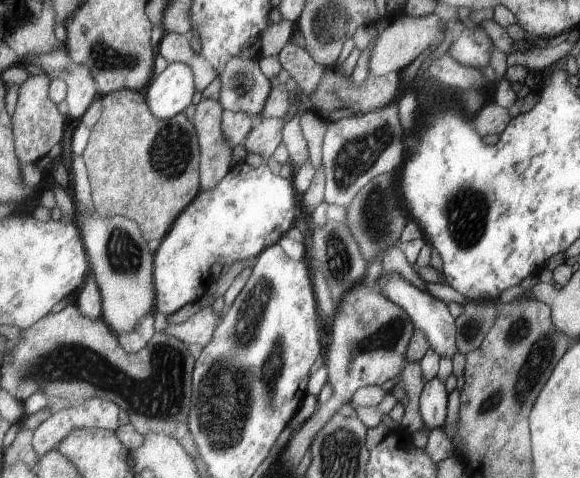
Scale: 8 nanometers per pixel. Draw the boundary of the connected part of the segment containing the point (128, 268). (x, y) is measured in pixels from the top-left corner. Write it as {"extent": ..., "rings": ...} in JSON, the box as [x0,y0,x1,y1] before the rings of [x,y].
{"extent":[80,215,156,335],"rings":[[[87,215],[80,230],[88,250],[93,277],[103,297],[102,319],[115,335],[127,335],[131,331],[135,333],[139,321],[143,321],[147,313],[156,310],[154,254],[147,247],[148,241],[145,241],[135,221],[121,215],[109,218]]]}

